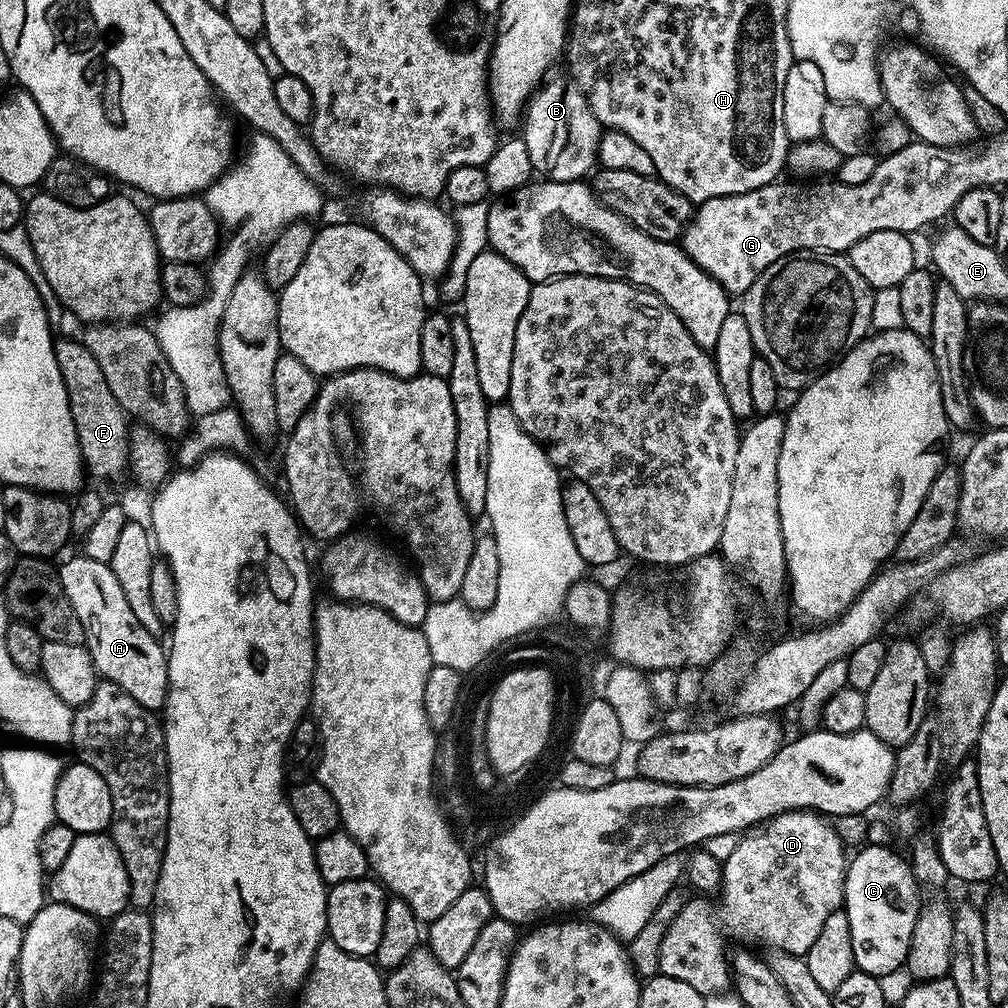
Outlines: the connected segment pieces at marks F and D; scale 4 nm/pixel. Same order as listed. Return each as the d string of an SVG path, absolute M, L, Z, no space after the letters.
M79 340L55 341L56 361L66 386L66 398L70 402L70 418L74 418L74 430L80 447L80 459L83 467L92 476L100 480L116 480L125 475L129 467L128 445L130 443L129 417L124 408L110 394L106 378L98 367L98 362L90 350Z
M811 810L783 812L772 820L741 835L734 852L723 863L723 885L718 898L724 905L720 912L748 940L757 940L769 949L795 953L799 944L813 944L826 918L844 903L846 845L828 816Z

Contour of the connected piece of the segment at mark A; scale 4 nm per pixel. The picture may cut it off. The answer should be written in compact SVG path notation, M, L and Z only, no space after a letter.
M83 554L72 556L64 565L59 565L60 581L62 590L70 602L72 612L78 614L78 618L84 627L84 639L88 653L94 658L94 666L97 673L103 679L114 682L134 698L142 706L150 710L163 709L164 703L168 701L168 657L165 649L160 649L161 641L134 618L134 610L126 602L126 594L122 594L122 586L118 586L118 578L114 578L111 563L103 564L94 562L94 558Z

